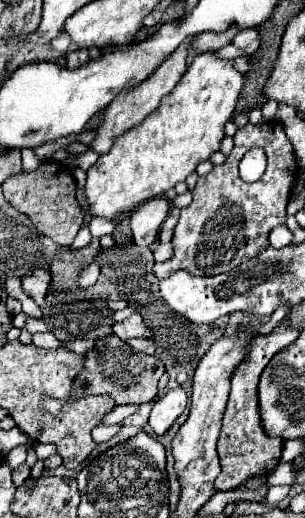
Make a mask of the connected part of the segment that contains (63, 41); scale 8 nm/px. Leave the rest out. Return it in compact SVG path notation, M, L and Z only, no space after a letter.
M61 32L55 39L52 40L51 45L56 51L66 54L71 49L72 41L65 32Z

